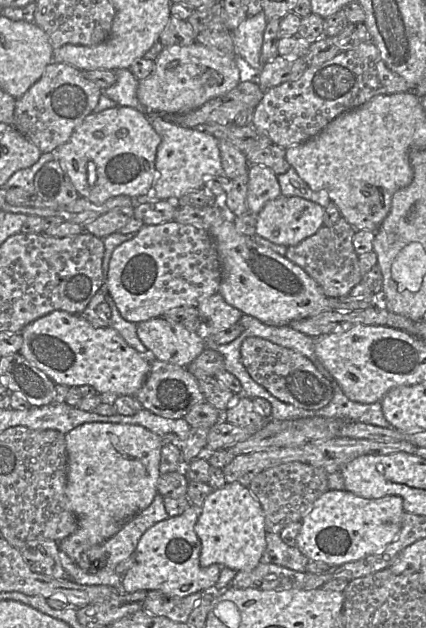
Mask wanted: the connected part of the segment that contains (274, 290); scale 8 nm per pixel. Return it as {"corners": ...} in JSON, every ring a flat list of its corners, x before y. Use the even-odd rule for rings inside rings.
{"corners":[[231,221,207,230,212,236,222,266,219,293,243,314,272,326,286,326,298,320,332,310,317,282,300,266,272,249,259,245,238,232]]}

